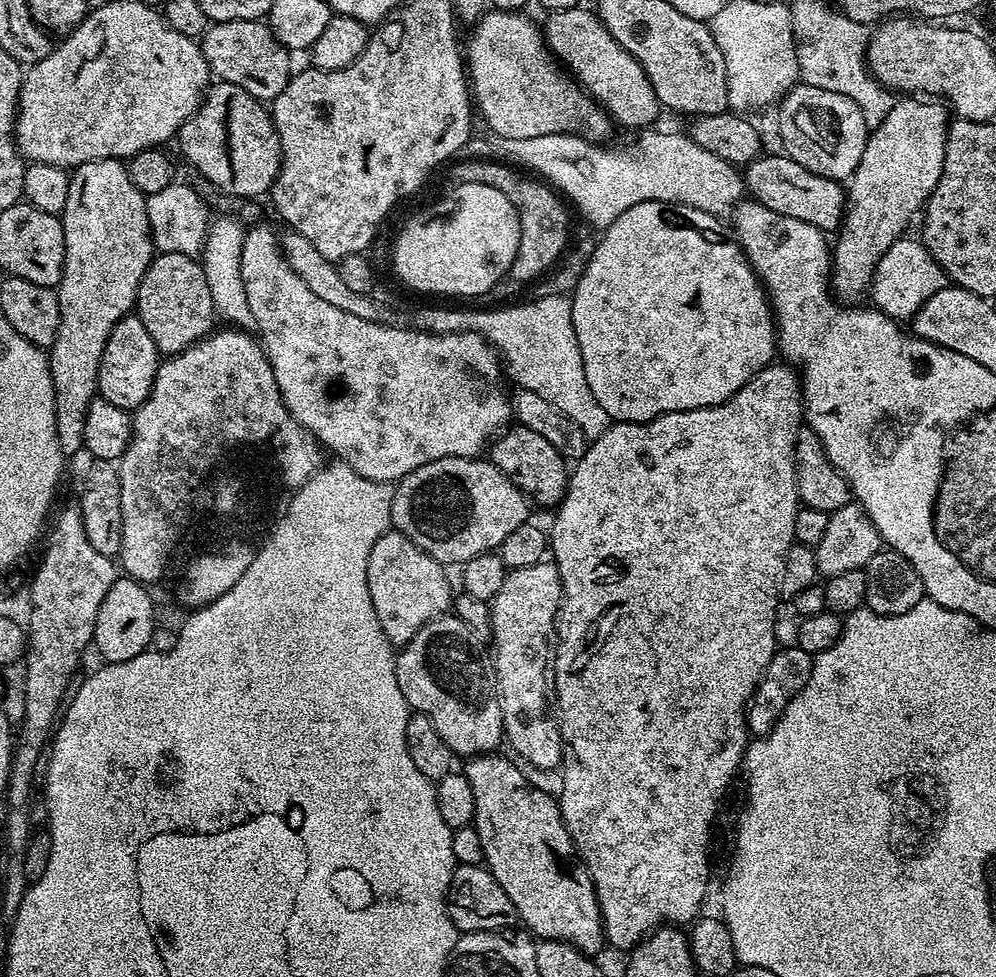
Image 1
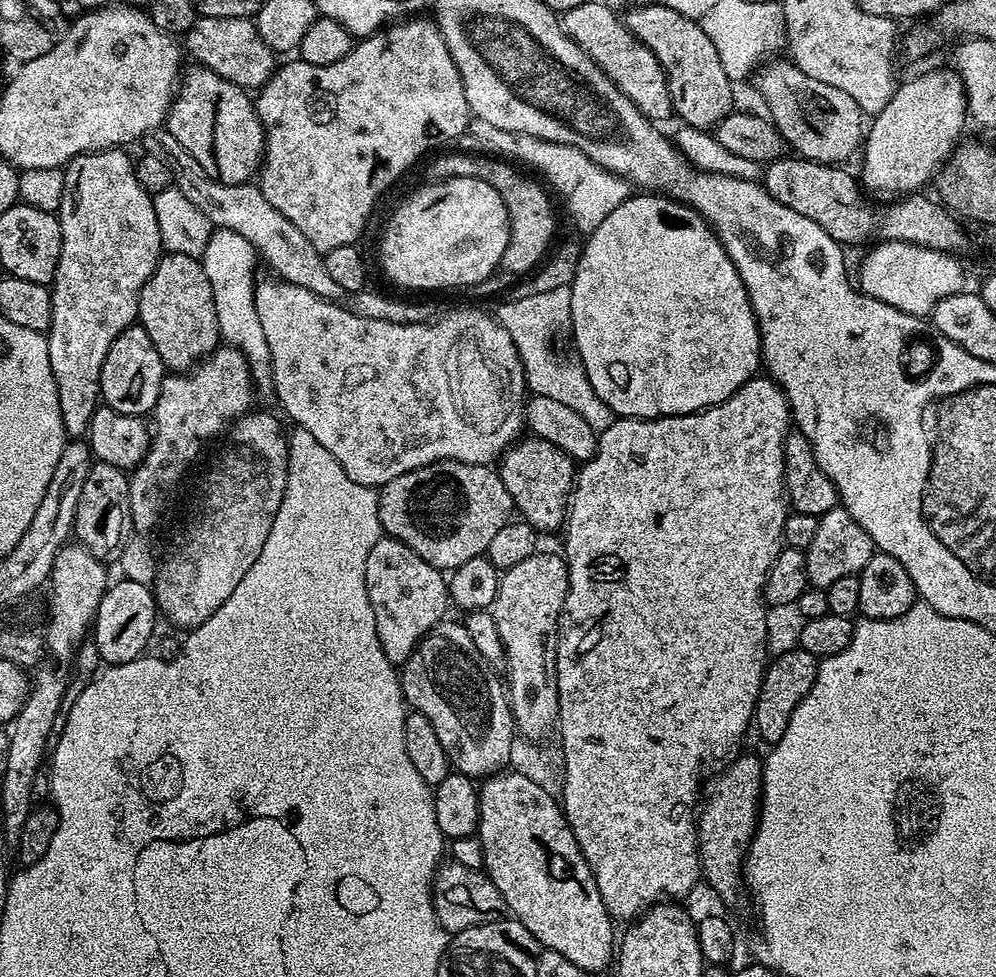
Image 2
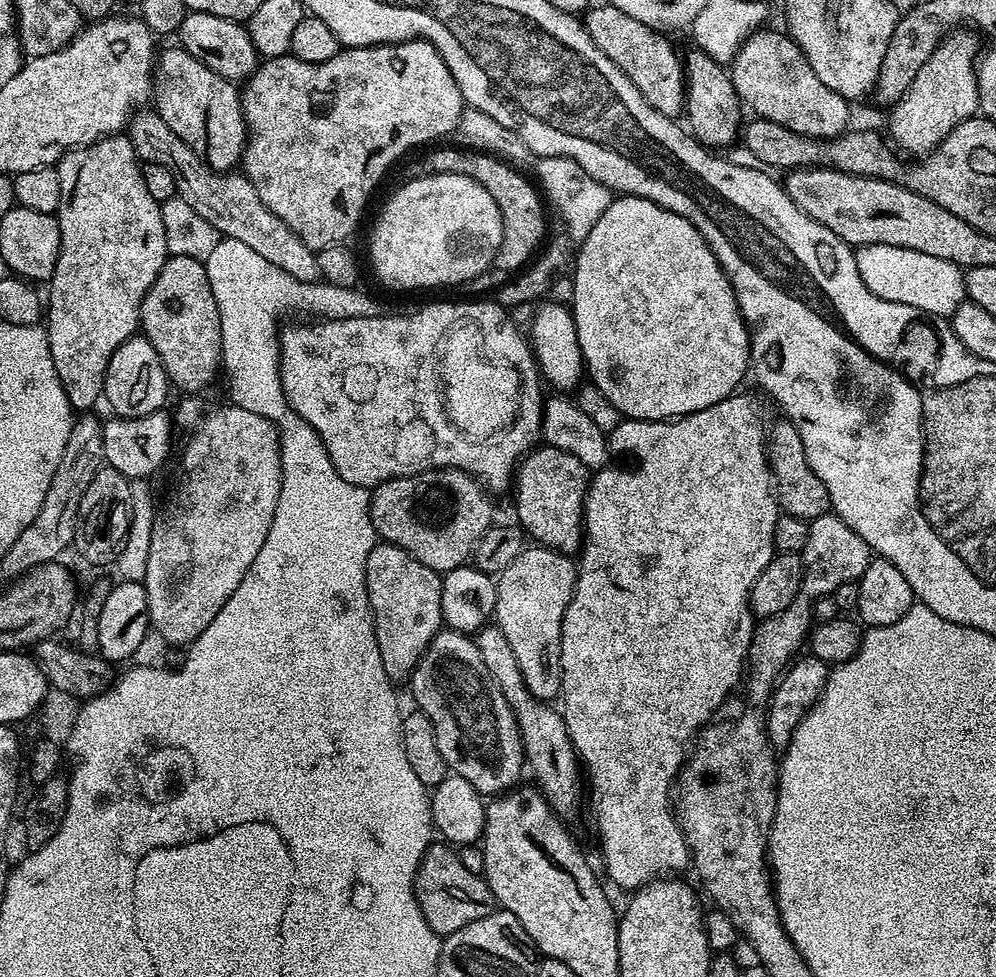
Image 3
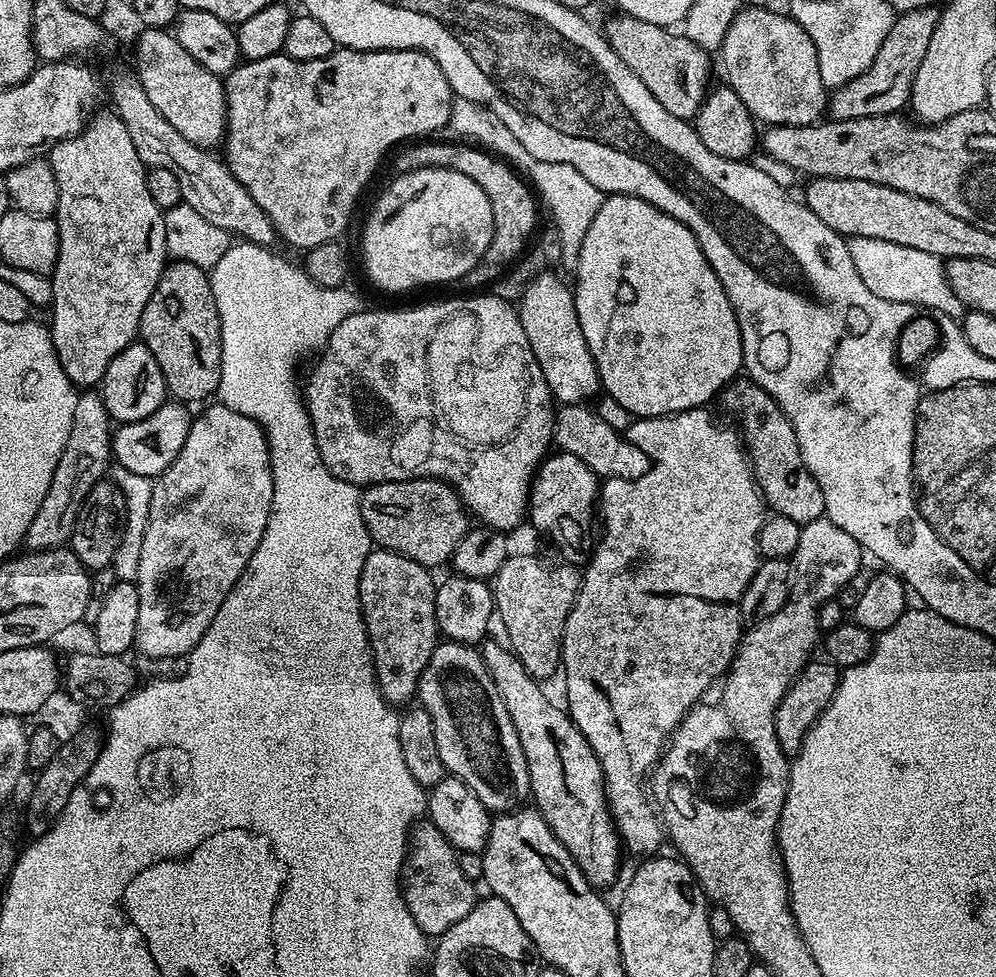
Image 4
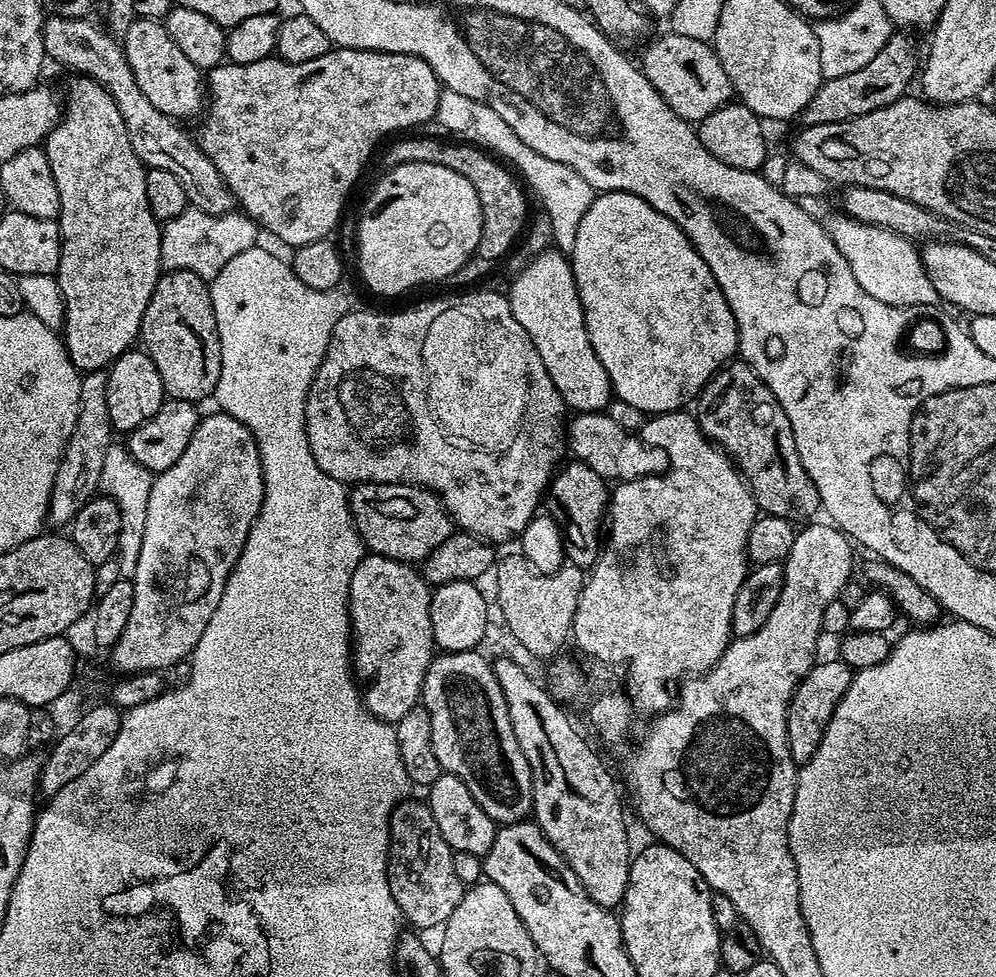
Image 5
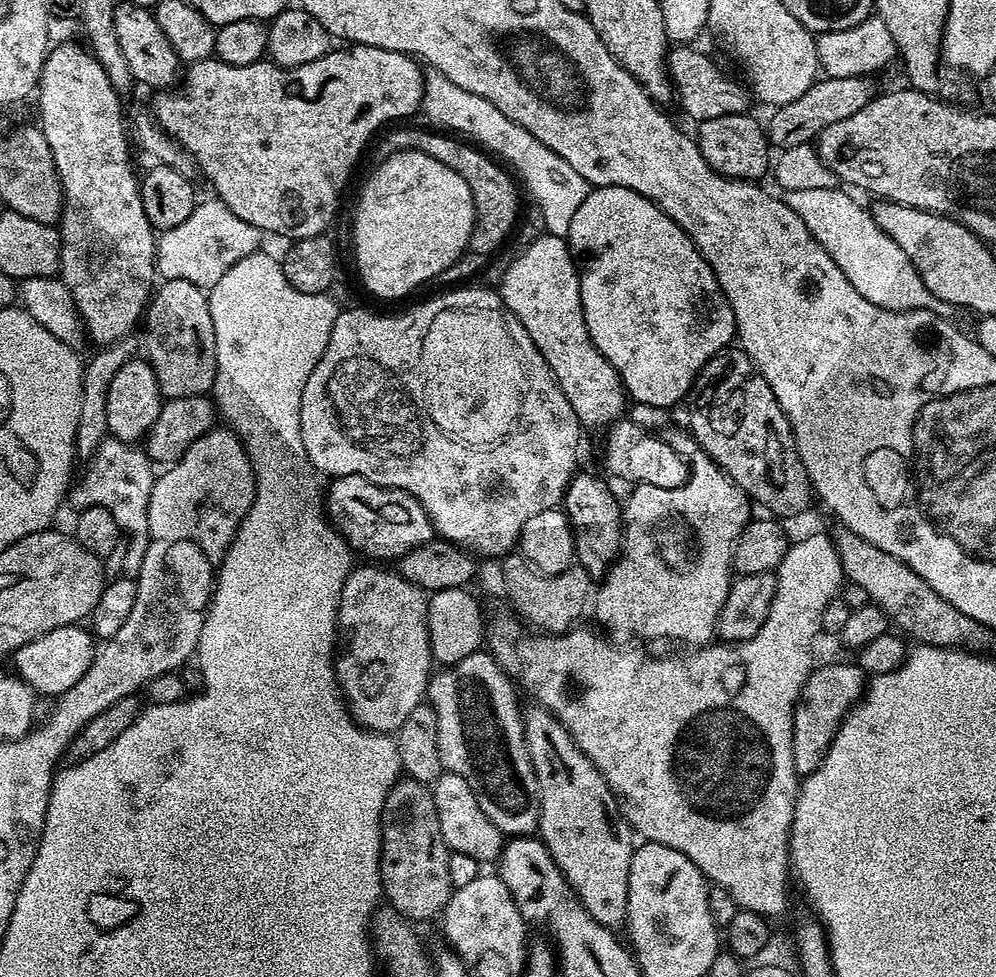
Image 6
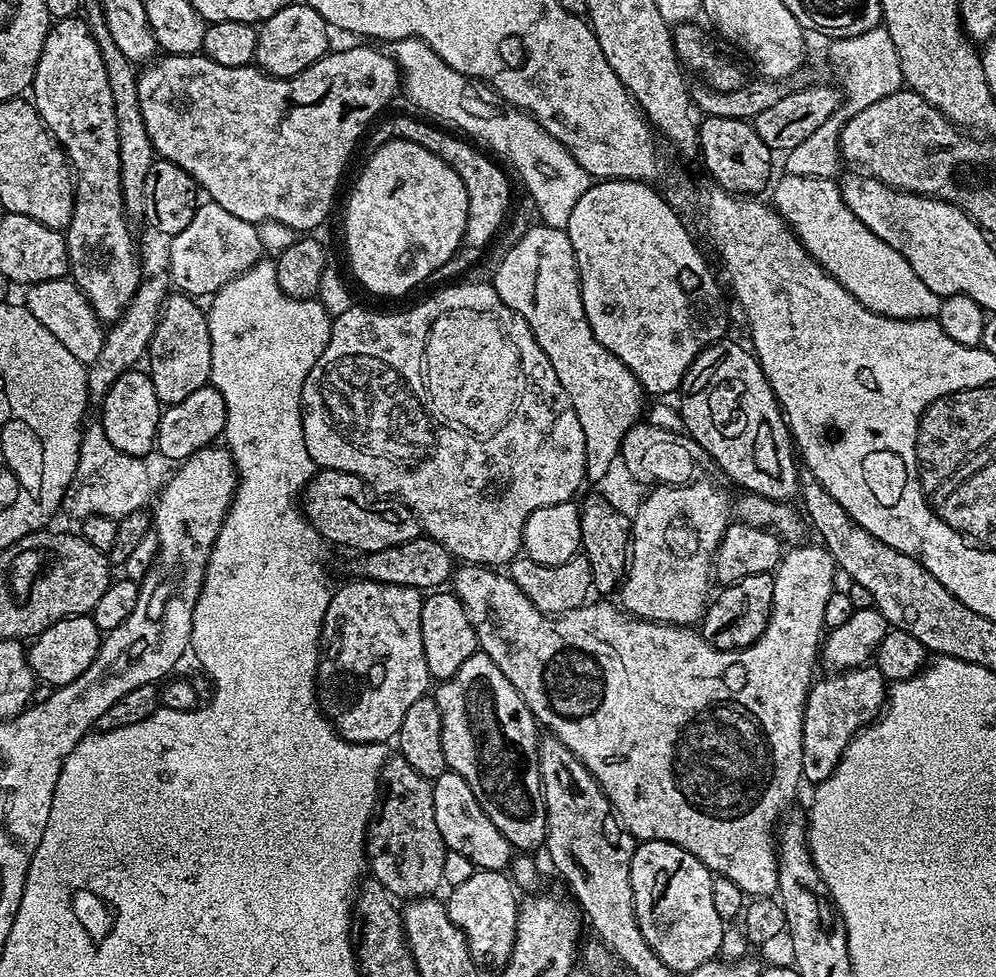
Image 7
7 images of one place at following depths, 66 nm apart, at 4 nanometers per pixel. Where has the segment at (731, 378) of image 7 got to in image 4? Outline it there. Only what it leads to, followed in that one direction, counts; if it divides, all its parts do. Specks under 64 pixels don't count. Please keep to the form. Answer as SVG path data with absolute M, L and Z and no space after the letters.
M737 378L724 389L722 393L723 400L725 410L737 412L740 415L741 422L744 423L742 439L752 465L752 475L756 477L756 485L760 488L760 495L763 496L765 505L775 515L790 518L792 521L801 524L801 526L821 519L824 516L822 490L816 479L810 474L808 467L802 462L802 454L794 430L790 426L786 414L782 414L782 410L774 402L774 398L770 398L770 394L766 394L766 390L758 387L751 378Z

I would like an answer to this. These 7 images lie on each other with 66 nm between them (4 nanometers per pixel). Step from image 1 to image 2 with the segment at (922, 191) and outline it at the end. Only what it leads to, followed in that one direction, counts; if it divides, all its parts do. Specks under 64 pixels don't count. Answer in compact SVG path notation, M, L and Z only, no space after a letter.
M954 70L924 72L899 85L896 93L875 113L862 140L864 176L862 184L876 196L899 198L921 191L938 169L956 151L960 131L968 116L964 84Z

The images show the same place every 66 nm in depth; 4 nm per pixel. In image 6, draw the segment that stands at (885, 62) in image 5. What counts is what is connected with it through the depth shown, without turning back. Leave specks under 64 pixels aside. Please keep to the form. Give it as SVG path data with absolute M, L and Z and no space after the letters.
M871 75L850 78L834 78L824 76L818 78L802 94L802 98L794 98L794 102L779 105L776 112L766 120L766 135L773 149L783 150L788 147L807 144L815 141L817 135L826 126L834 126L834 122L842 122L842 118L850 118L850 114L858 114L862 106L866 106L878 94L878 88Z

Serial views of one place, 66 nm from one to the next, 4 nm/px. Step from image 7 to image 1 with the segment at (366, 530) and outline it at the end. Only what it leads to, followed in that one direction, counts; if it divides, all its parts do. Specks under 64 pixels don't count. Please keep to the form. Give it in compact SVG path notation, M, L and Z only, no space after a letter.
M447 456L426 460L418 470L395 481L392 528L410 538L438 563L463 566L470 558L499 546L518 526L529 523L530 501L487 458Z

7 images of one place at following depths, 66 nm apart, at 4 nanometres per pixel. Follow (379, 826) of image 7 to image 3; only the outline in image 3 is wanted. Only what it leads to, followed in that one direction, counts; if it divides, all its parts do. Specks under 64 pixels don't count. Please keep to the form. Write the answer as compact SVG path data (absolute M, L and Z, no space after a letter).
M444 842L429 844L426 854L416 871L414 894L418 906L422 910L422 918L426 918L430 930L434 930L437 936L441 938L462 930L462 926L470 926L470 922L478 922L478 918L486 918L486 914L494 911L492 891L487 882L484 881L483 876L470 874L470 870L466 870L466 866L462 866L459 855Z

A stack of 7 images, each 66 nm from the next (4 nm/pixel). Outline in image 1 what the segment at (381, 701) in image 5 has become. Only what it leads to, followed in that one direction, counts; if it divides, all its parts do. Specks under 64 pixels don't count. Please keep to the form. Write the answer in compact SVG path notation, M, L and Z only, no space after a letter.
M389 530L374 542L374 550L370 550L370 562L366 566L366 582L370 586L370 602L374 602L374 614L378 614L378 622L382 622L382 634L394 646L403 646L426 626L426 622L437 620L445 615L453 607L454 591L448 585L448 576L445 565L438 563L430 554L426 554L410 538L406 538L402 533Z

